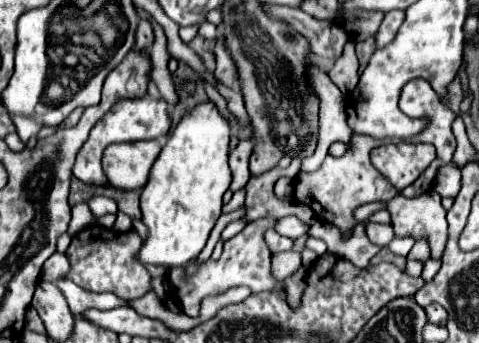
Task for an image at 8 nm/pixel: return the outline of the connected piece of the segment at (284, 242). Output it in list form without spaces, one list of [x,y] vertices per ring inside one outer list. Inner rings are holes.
[[[268,230],[268,232],[264,234],[264,238],[266,238],[266,244],[268,244],[268,248],[272,250],[272,254],[288,252],[288,250],[292,250],[292,246],[294,246],[294,242],[292,242],[290,238],[284,238],[284,236],[276,234],[276,230]]]

